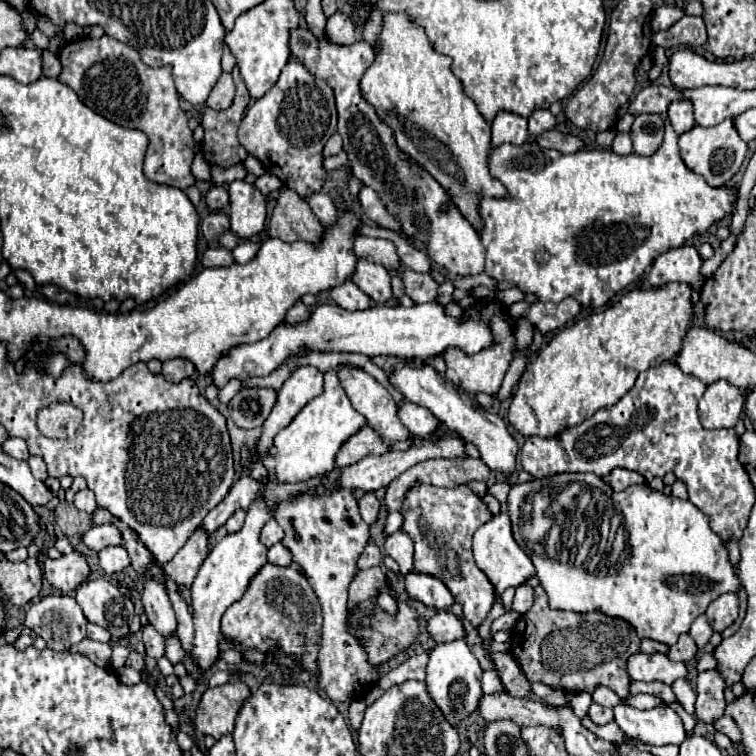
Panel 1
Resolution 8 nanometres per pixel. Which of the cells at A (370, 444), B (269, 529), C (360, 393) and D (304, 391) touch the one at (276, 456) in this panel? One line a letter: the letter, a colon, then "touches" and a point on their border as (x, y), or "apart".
A: touches (345, 441)
B: apart
C: touches (349, 398)
D: touches (292, 419)

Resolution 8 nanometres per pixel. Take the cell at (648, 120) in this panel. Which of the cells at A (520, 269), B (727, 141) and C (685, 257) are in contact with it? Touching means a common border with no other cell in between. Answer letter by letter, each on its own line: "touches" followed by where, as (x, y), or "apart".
A: touches (659, 146)
B: apart
C: apart

